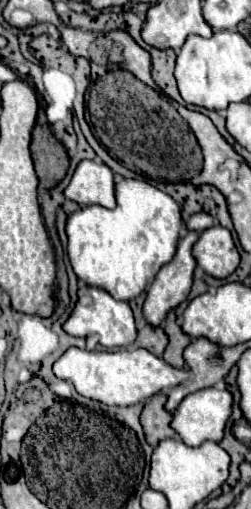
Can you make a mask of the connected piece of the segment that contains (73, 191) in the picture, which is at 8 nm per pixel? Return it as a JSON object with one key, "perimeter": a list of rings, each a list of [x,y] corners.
{"perimeter":[[[82,160],[64,190],[68,200],[78,202],[80,206],[100,204],[104,208],[114,208],[114,172],[104,162]]]}

